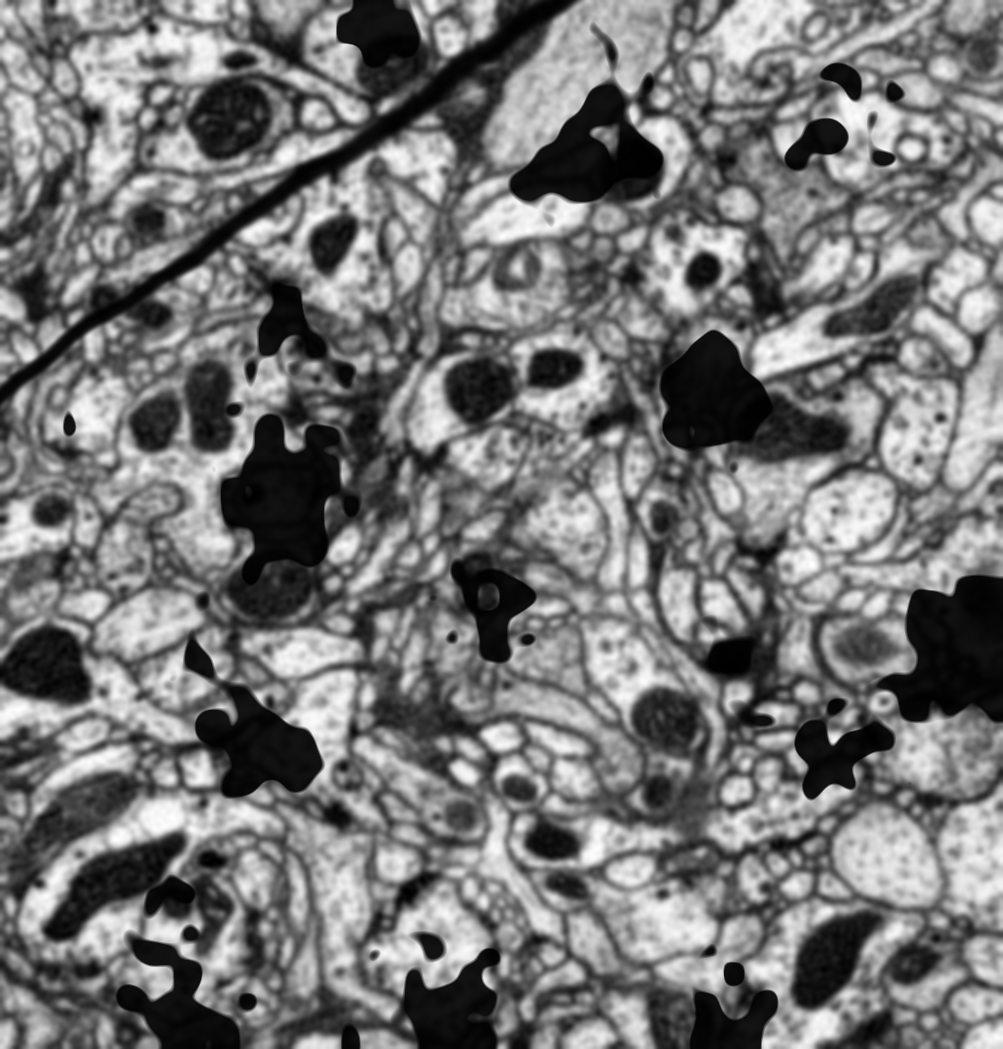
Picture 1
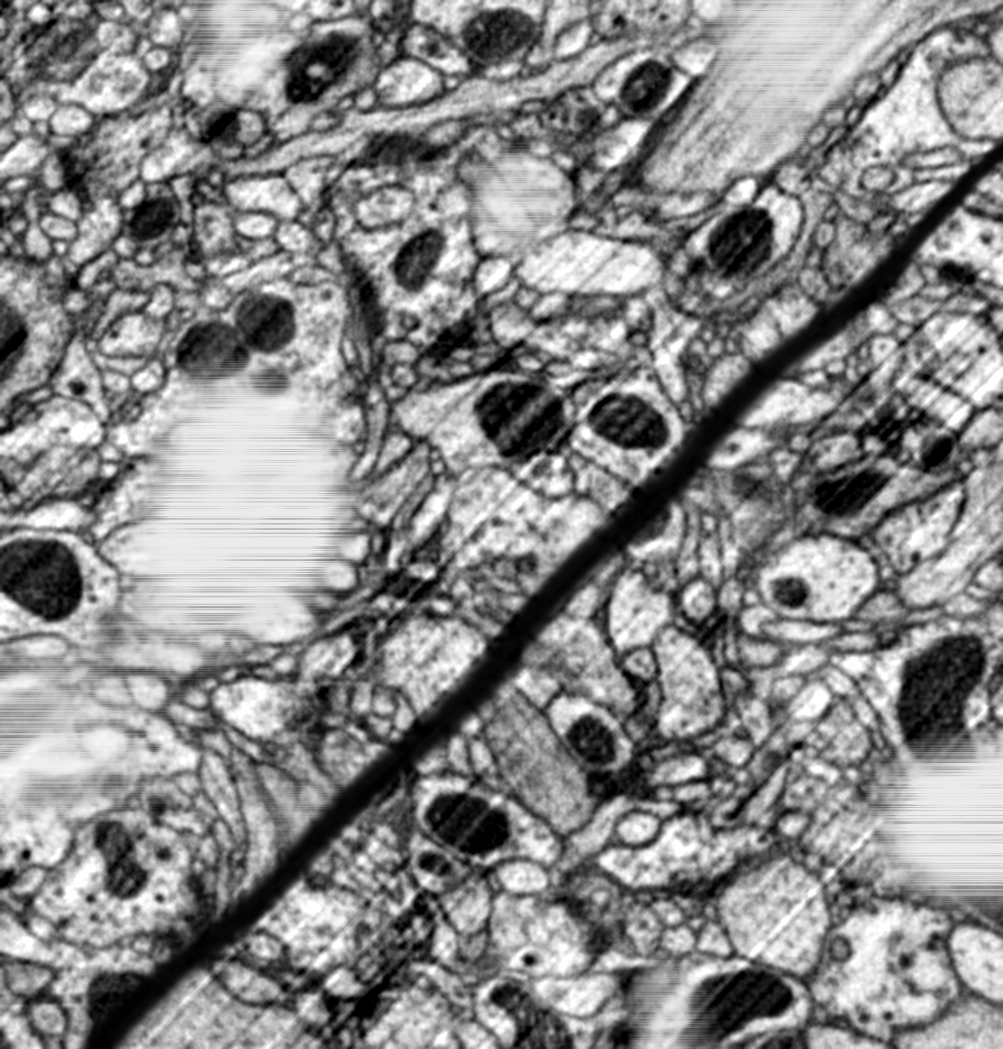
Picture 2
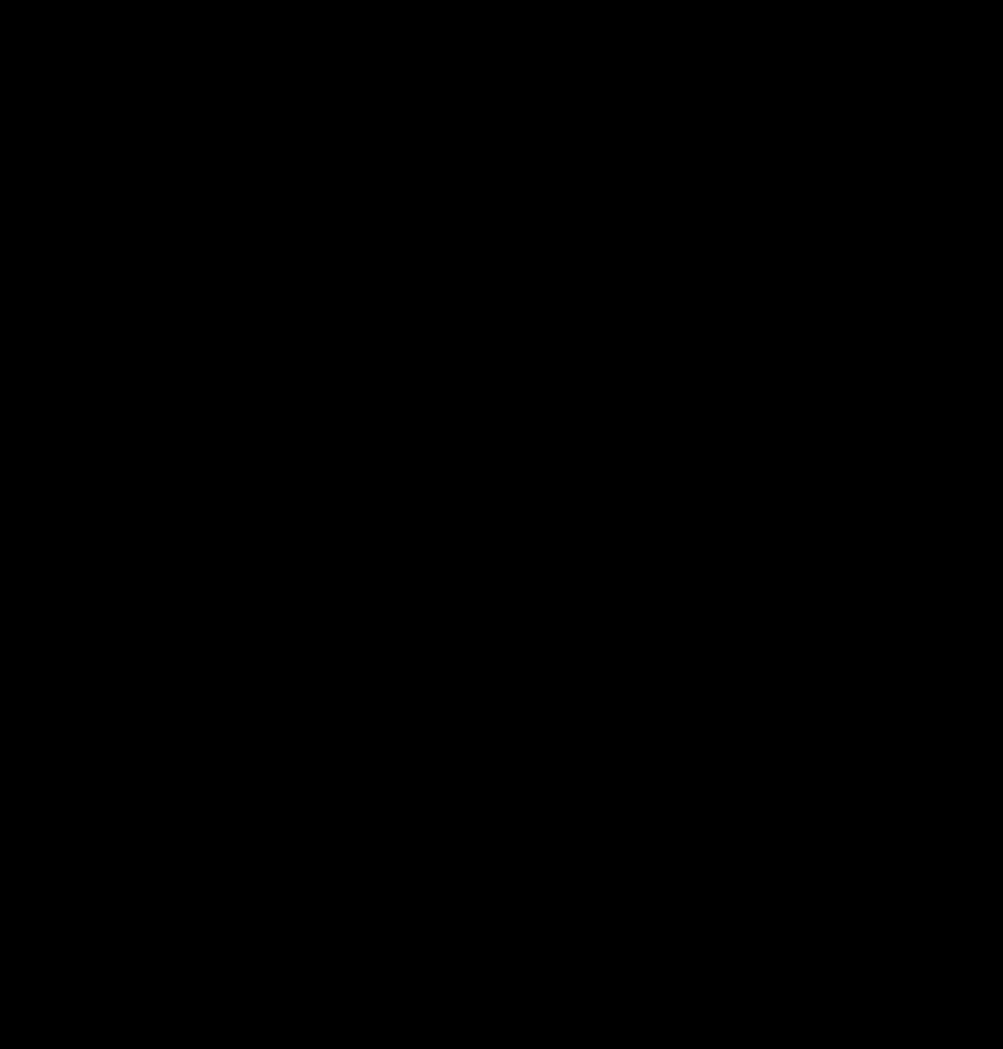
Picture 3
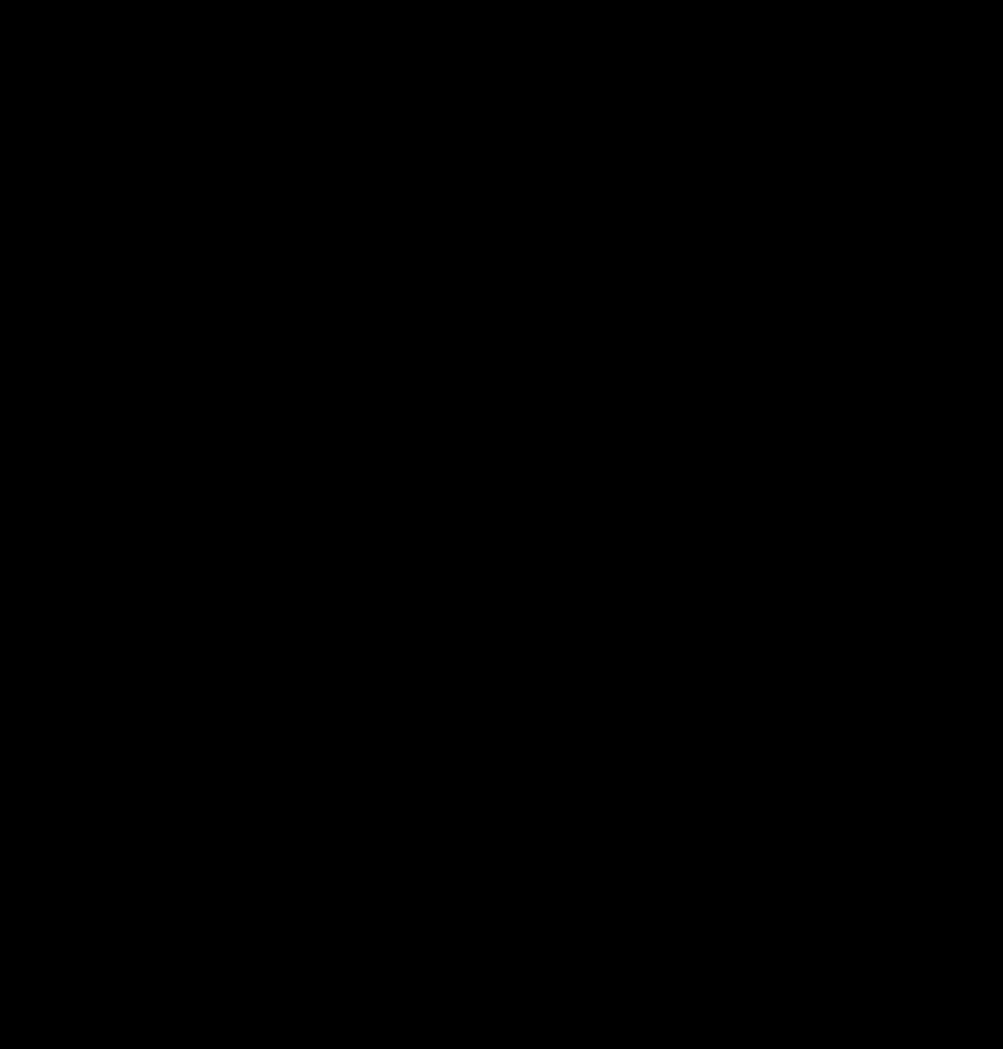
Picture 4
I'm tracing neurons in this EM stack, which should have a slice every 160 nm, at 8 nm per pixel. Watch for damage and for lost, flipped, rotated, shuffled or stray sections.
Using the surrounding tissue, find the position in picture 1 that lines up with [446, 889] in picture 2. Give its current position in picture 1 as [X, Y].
[557, 902]

